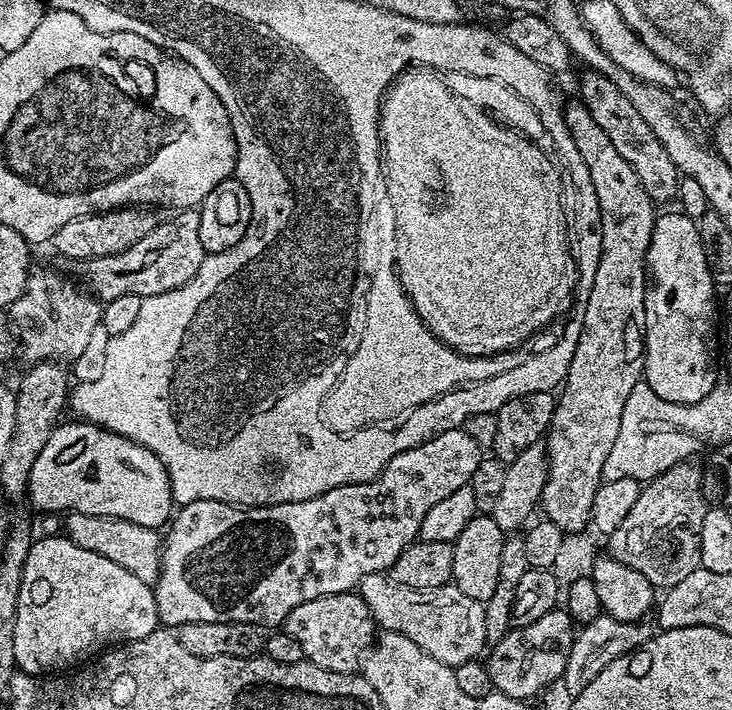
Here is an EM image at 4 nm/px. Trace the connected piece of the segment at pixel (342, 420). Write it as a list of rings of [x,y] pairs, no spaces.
[[[387,274],[371,277],[369,288],[376,292],[367,292],[364,308],[364,326],[360,334],[355,354],[348,357],[343,373],[336,384],[328,391],[321,408],[321,419],[337,434],[351,434],[360,428],[384,424],[388,419],[397,419],[418,405],[428,403],[452,390],[470,384],[478,384],[497,372],[513,368],[513,365],[525,361],[529,345],[523,343],[515,348],[505,349],[492,356],[464,356],[439,339],[429,330],[411,309],[410,302],[397,288],[398,282]]]

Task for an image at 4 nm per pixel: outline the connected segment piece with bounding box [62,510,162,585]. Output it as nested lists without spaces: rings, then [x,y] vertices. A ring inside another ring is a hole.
[[[75,510],[69,511],[63,520],[63,535],[67,536],[70,542],[74,542],[74,546],[82,546],[82,550],[94,550],[94,554],[102,554],[102,558],[110,558],[110,562],[118,562],[122,570],[130,570],[134,578],[142,578],[142,582],[155,585],[160,573],[162,551],[162,536],[157,529],[138,526],[138,522],[130,522],[124,518],[82,514]]]

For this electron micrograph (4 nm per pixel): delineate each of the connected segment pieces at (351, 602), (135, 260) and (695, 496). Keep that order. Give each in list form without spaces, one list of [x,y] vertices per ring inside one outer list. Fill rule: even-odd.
[[[355,591],[326,594],[322,598],[310,598],[310,602],[302,602],[302,606],[294,606],[282,628],[302,645],[302,654],[309,664],[335,672],[355,673],[378,636],[378,625],[370,614],[370,606],[366,606]]]
[[[182,208],[171,213],[169,220],[161,219],[146,234],[146,238],[134,242],[116,254],[106,254],[102,258],[83,261],[84,276],[88,279],[87,291],[97,300],[122,298],[122,294],[134,294],[141,298],[154,294],[166,294],[194,278],[198,266],[202,266],[206,255],[202,238],[198,234],[200,213],[196,208]]]
[[[691,459],[670,466],[660,476],[647,481],[638,494],[638,502],[622,521],[622,526],[607,537],[607,551],[618,562],[646,574],[652,587],[667,590],[678,586],[700,567],[700,535],[702,518],[709,505],[704,504],[704,476]]]

